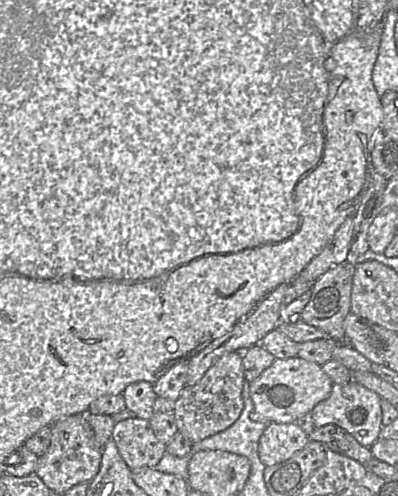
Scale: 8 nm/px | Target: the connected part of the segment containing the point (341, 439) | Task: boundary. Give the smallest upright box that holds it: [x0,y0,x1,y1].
[308,425,373,465]

